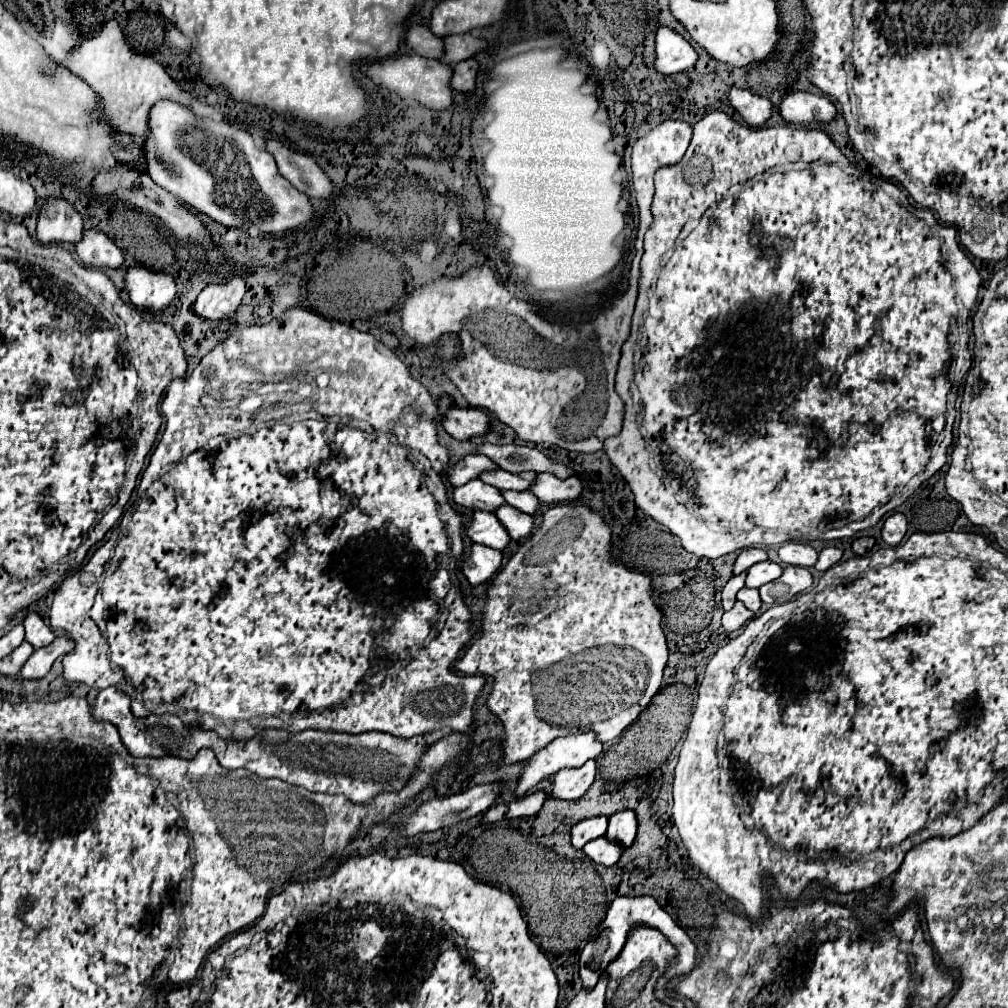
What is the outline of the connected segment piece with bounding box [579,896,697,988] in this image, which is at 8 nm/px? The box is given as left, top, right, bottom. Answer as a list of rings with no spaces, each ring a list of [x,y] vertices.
[[[617,896],[609,910],[607,910],[607,916],[605,920],[597,926],[597,934],[595,938],[591,938],[583,952],[581,952],[581,958],[579,958],[579,974],[581,974],[581,980],[583,980],[583,988],[593,988],[601,976],[601,972],[607,968],[607,964],[621,952],[621,946],[625,944],[625,938],[629,934],[629,926],[633,926],[633,922],[645,922],[649,926],[657,926],[657,930],[661,930],[673,944],[677,944],[679,948],[679,958],[675,962],[675,966],[671,966],[663,978],[663,988],[667,988],[667,984],[673,980],[673,978],[679,978],[679,976],[685,976],[689,974],[695,964],[697,964],[697,946],[695,942],[687,936],[687,932],[659,906],[659,902],[651,896]]]

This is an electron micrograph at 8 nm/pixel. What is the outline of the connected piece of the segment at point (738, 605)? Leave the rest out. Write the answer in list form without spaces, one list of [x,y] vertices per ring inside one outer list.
[[[735,602],[735,606],[723,614],[723,628],[727,632],[733,632],[733,630],[739,630],[745,626],[745,622],[749,622],[755,614],[751,610],[745,608],[743,602]]]

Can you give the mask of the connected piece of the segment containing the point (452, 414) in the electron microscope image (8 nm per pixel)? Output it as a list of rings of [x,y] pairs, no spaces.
[[[451,408],[443,420],[445,430],[457,440],[469,440],[475,436],[485,436],[491,430],[491,420],[479,408]]]

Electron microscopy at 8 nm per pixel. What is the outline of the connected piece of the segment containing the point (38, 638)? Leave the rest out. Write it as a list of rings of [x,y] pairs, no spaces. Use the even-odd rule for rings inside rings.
[[[31,612],[25,622],[25,640],[33,646],[33,648],[43,648],[43,646],[49,646],[53,640],[55,640],[55,634],[53,630],[43,622],[43,618],[35,612]]]

